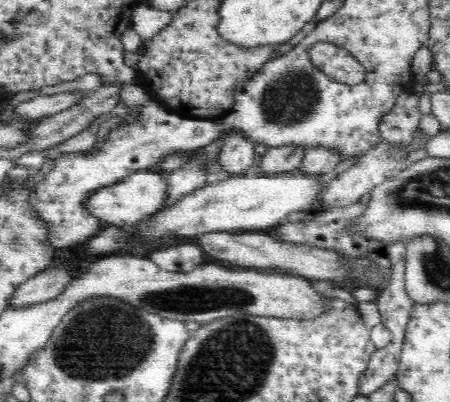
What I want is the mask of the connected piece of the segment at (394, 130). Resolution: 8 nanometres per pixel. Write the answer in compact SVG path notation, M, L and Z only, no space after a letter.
M401 93L390 112L380 120L381 138L392 146L406 147L412 142L412 134L419 126L423 115L417 110L418 96L412 93Z

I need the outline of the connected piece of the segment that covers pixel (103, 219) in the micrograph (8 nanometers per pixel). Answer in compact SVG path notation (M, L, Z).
M151 170L136 171L126 176L118 183L99 188L92 192L86 200L86 207L89 213L102 223L102 226L134 226L138 221L150 218L152 214L160 210L164 200L167 198L166 175Z

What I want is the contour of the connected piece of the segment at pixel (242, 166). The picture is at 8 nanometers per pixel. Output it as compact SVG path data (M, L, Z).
M230 135L224 137L224 146L218 157L218 169L225 176L240 176L250 167L254 166L259 157L255 154L257 148L251 140L242 135Z

